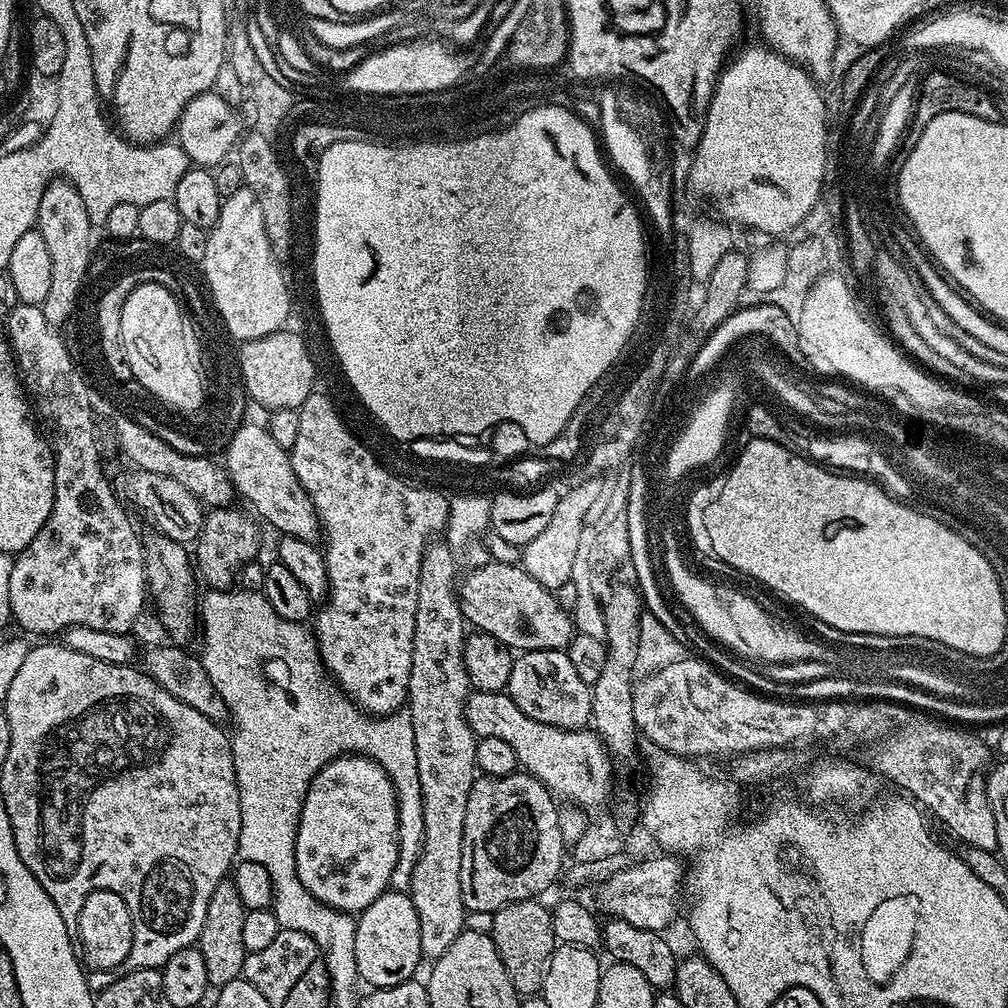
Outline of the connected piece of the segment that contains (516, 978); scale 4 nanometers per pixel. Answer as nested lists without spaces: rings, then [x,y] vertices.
[[[539,899],[514,902],[502,906],[490,916],[492,941],[500,952],[502,966],[506,966],[506,974],[510,974],[514,990],[521,997],[537,995],[543,989],[546,970],[550,970],[550,958],[554,958],[554,950],[558,947],[549,905],[540,903],[544,902]]]

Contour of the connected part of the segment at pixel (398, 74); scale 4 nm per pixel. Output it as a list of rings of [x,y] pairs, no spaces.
[[[439,40],[400,47],[384,56],[370,52],[358,65],[347,71],[347,86],[353,93],[390,96],[397,94],[429,94],[456,84],[464,70],[463,53],[452,52]]]

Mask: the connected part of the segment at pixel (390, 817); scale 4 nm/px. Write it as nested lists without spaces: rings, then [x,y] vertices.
[[[345,754],[327,761],[312,780],[296,831],[296,873],[308,893],[326,906],[359,914],[374,902],[374,898],[389,891],[399,860],[400,811],[396,805],[396,792],[383,768],[375,760],[359,754]]]

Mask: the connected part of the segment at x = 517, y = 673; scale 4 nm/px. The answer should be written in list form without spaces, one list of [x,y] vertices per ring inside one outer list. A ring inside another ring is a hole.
[[[558,648],[521,651],[512,661],[506,691],[514,706],[518,706],[526,718],[534,718],[534,722],[580,730],[591,721],[592,689],[589,684],[582,682],[582,678],[578,678],[567,651]]]

